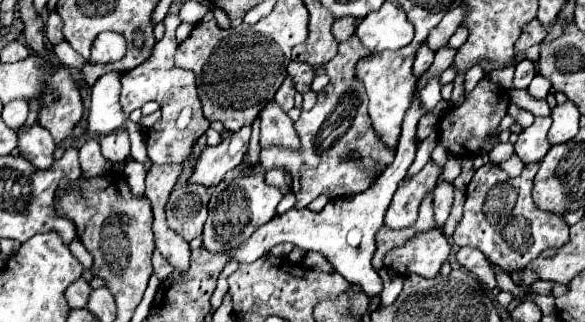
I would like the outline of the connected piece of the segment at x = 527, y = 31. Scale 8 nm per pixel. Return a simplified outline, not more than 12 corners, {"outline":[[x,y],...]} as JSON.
{"outline":[[538,19],[522,27],[514,47],[526,51],[540,45],[546,35],[546,27]]}

